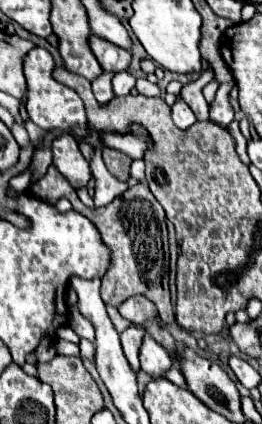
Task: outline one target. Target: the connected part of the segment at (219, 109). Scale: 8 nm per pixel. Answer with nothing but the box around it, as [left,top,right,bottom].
[210,83,234,127]

